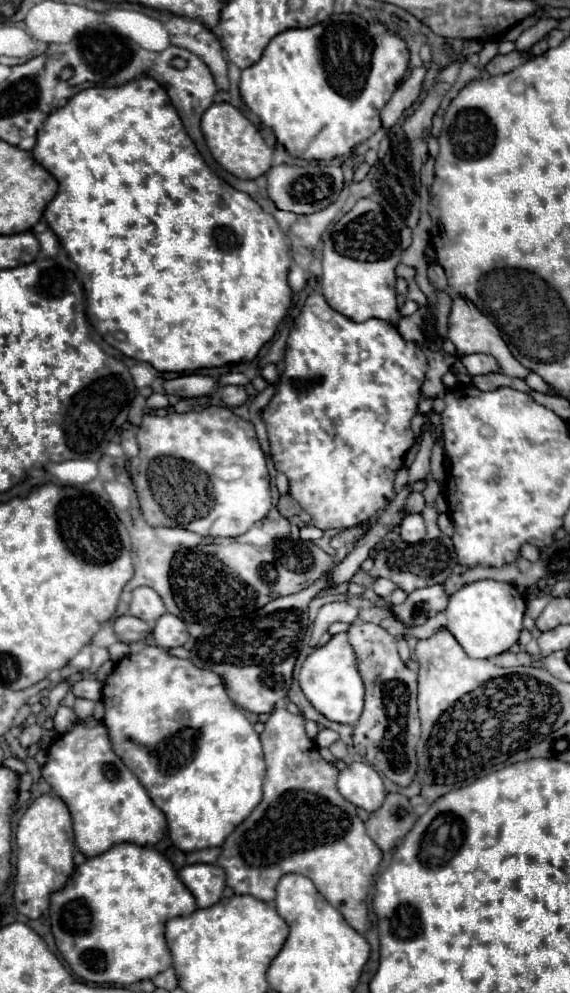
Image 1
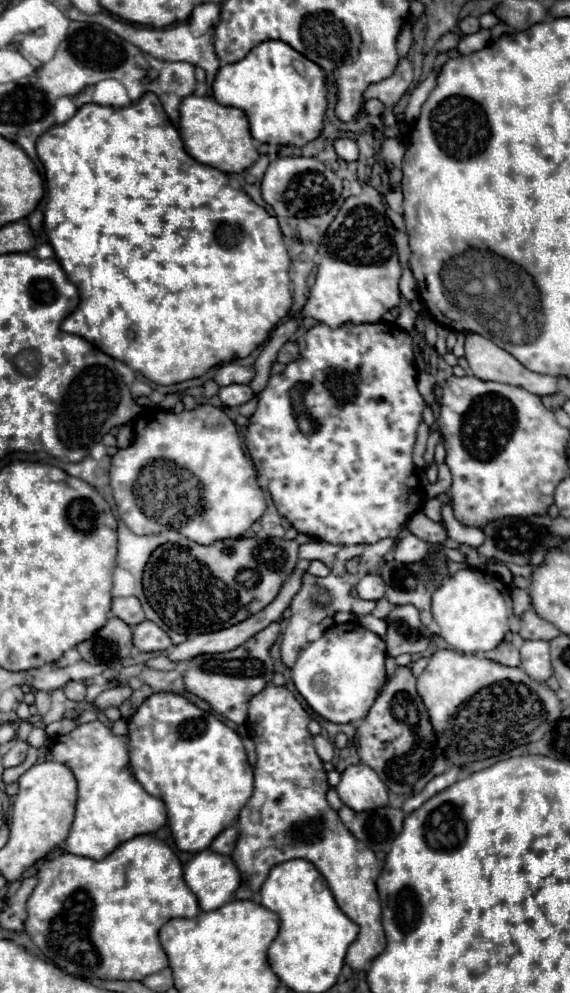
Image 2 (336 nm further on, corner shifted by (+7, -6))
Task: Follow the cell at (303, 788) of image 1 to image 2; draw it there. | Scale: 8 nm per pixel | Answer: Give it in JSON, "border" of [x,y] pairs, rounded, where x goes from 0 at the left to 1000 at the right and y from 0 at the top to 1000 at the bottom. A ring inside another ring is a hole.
{"border":[[[474,689],[439,705],[432,733],[449,749],[453,765],[446,771],[446,800],[418,822],[421,840],[407,866],[446,900],[456,898],[456,892],[484,870],[516,864],[547,868],[575,888],[596,916],[632,933],[632,943],[611,955],[607,971],[618,977],[635,977],[677,955],[667,928],[667,902],[660,908],[660,882],[667,882],[670,872],[656,858],[604,834],[593,818],[575,810],[572,800],[579,790],[565,765],[551,755],[540,727],[540,717],[498,691]]]}

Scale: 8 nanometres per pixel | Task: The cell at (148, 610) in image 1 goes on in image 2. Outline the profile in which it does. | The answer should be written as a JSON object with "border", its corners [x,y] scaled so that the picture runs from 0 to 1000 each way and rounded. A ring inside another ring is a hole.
{"border":[[[200,602],[196,604],[196,616],[204,622],[218,624],[228,630],[239,630],[246,626],[253,626],[253,614],[246,610],[242,602]]]}

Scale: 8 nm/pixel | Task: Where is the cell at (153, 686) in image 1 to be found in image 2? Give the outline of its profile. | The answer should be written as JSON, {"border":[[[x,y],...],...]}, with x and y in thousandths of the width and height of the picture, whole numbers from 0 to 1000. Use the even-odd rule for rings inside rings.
{"border":[[[274,697],[260,701],[225,723],[221,743],[228,747],[225,757],[232,779],[260,800],[288,806],[295,818],[295,830],[312,856],[354,858],[372,850],[372,846],[386,838],[393,838],[393,834],[407,832],[418,826],[421,816],[442,802],[446,781],[425,751],[425,743],[404,731],[386,727],[368,717],[351,715],[319,699]]]}

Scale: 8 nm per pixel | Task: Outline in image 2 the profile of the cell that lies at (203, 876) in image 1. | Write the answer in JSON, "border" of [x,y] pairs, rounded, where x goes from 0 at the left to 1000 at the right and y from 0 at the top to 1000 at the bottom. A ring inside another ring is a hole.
{"border":[[[368,856],[347,858],[323,874],[323,886],[344,900],[354,916],[393,912],[421,892],[421,880],[404,862]]]}

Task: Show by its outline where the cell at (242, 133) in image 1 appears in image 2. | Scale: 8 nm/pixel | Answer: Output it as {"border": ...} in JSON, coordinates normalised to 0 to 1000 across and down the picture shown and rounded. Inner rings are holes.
{"border":[[[326,97],[316,105],[316,137],[326,153],[372,169],[389,173],[428,173],[453,161],[453,151],[442,143],[435,119],[421,109],[389,107],[368,97]]]}

